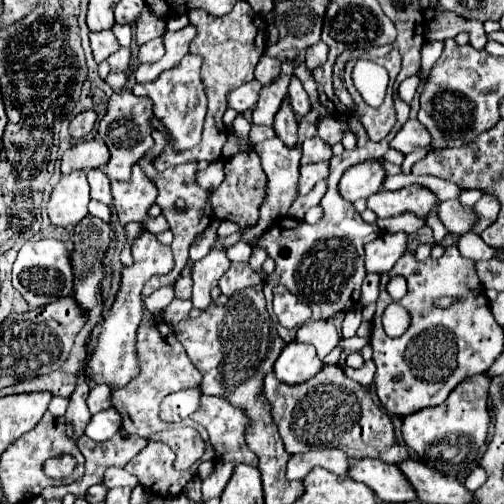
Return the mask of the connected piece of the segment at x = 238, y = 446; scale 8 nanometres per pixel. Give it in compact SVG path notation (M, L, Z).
M205 394L201 396L199 410L195 410L189 418L199 422L201 426L205 426L205 430L209 432L211 444L215 446L215 452L217 452L215 470L207 480L203 480L203 500L209 500L209 498L221 496L221 492L223 492L225 484L229 482L229 478L233 476L233 468L237 464L245 462L245 464L257 466L257 456L249 450L249 446L245 444L245 438L243 438L243 432L245 432L245 426L249 424L249 420L245 418L245 414L239 408L233 408L227 400L221 400L215 396L205 396Z

